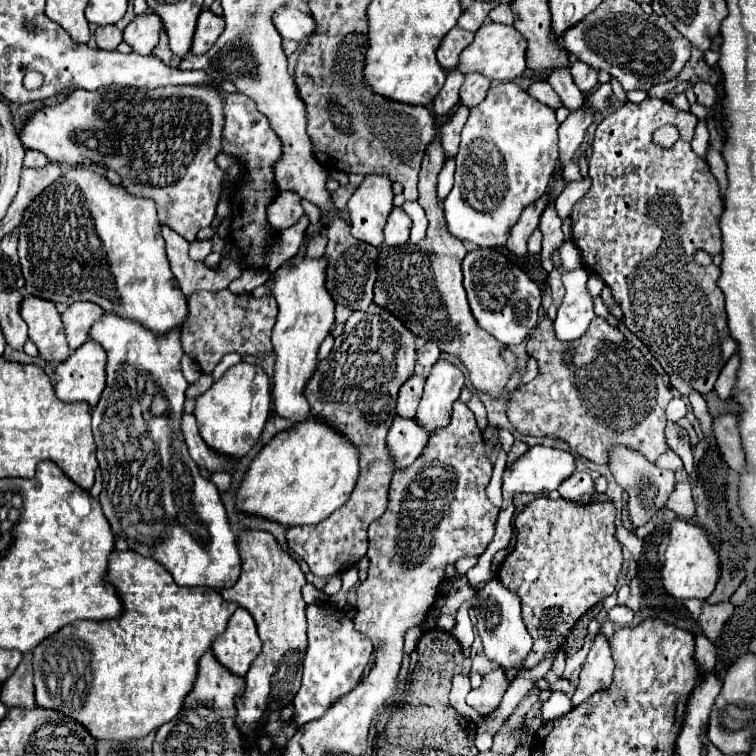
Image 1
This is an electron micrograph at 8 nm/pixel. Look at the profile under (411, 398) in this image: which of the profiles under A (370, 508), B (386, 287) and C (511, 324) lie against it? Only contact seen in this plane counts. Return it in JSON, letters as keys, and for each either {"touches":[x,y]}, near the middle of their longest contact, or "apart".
{"A":{"touches":[398,392]},"B":"apart","C":"apart"}

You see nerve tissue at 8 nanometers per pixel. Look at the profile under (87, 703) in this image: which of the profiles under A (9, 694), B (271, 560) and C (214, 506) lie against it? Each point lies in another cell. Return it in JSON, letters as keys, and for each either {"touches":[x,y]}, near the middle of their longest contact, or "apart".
{"A":{"touches":[33,678]},"B":{"touches":[227,599]},"C":{"touches":[169,571]}}

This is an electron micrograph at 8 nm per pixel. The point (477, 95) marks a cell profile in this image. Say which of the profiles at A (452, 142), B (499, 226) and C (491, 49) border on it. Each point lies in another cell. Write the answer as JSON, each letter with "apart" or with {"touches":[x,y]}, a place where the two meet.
{"A":{"touches":[465,104]},"B":{"touches":[483,99]},"C":{"touches":[480,72]}}

